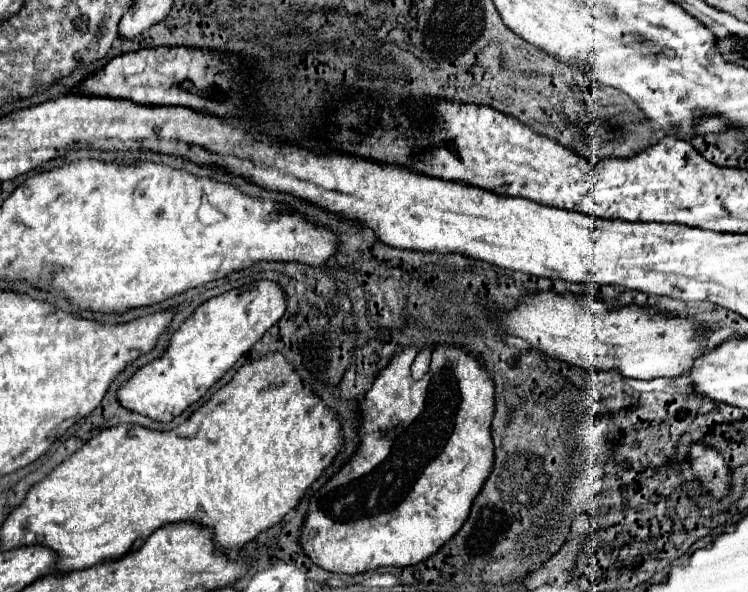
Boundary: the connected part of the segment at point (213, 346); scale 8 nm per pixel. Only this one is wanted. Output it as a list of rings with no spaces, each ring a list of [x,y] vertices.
[[[268,280],[206,300],[172,334],[162,356],[138,368],[132,378],[118,388],[118,404],[130,412],[148,416],[154,422],[170,422],[174,416],[180,416],[188,406],[198,402],[210,386],[282,318],[284,310],[284,292]]]

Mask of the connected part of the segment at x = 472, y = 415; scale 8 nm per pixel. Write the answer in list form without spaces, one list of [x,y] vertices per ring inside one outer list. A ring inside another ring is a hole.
[[[448,346],[448,348],[436,348],[430,360],[430,370],[428,374],[414,382],[410,376],[410,364],[416,358],[416,348],[404,348],[400,354],[396,354],[390,362],[390,366],[386,370],[382,370],[378,374],[378,378],[374,380],[372,388],[366,392],[364,400],[360,402],[360,418],[362,418],[362,430],[360,430],[360,444],[358,450],[354,452],[354,456],[346,462],[346,466],[342,466],[332,478],[330,482],[326,482],[312,498],[308,504],[308,516],[302,524],[300,530],[300,546],[304,548],[304,552],[310,556],[310,560],[328,570],[328,572],[338,572],[338,574],[362,574],[368,570],[378,570],[378,568],[390,568],[390,566],[412,566],[418,564],[422,560],[428,560],[432,554],[436,554],[464,524],[464,520],[468,518],[470,506],[474,502],[474,498],[478,496],[484,480],[488,478],[488,474],[492,472],[492,464],[494,464],[494,448],[492,448],[492,438],[490,438],[490,422],[494,416],[494,400],[492,400],[492,380],[488,378],[488,374],[484,372],[484,368],[478,364],[476,358],[468,356],[464,350],[456,348],[456,346]]]

